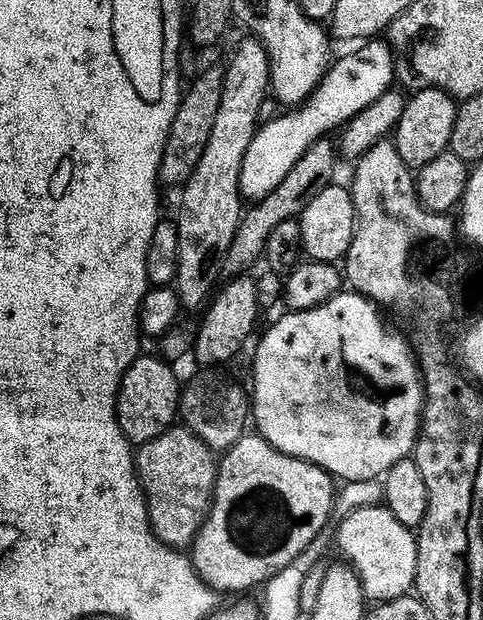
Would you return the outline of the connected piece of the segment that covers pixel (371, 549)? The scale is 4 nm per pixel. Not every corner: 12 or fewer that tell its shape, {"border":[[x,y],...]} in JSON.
{"border":[[356,507],[336,547],[372,601],[413,590],[416,536]]}

